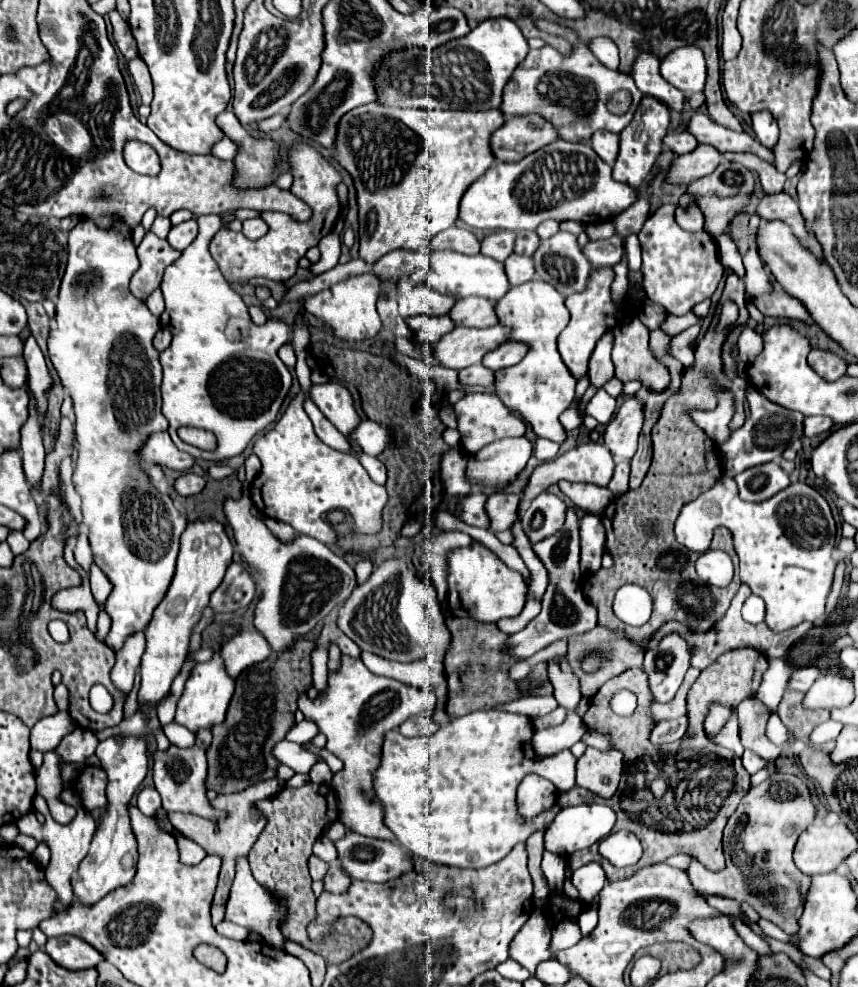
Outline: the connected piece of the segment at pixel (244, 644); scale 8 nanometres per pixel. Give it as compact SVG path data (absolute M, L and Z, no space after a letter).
M244 630L234 640L226 642L220 654L228 670L228 676L236 680L236 676L240 676L244 668L250 668L252 664L260 664L262 660L266 660L270 656L270 646L264 640L264 636L260 636L260 632Z

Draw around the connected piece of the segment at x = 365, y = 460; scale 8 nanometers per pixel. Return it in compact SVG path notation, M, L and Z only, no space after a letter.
M364 452L356 453L364 468L368 471L371 479L377 484L385 485L387 480L387 470L384 464L376 457L372 457Z

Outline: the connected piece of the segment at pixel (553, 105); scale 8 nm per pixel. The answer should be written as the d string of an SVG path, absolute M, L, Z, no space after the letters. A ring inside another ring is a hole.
M544 46L540 50L530 50L528 58L514 72L512 82L504 88L500 110L504 116L544 116L544 120L548 120L556 128L560 140L588 142L590 136L600 128L620 134L630 124L640 96L644 94L636 88L630 74L606 68L586 46L578 46L572 56L562 56L552 46ZM622 88L632 94L632 106L624 116L614 116L612 112L608 112L606 104L610 96Z

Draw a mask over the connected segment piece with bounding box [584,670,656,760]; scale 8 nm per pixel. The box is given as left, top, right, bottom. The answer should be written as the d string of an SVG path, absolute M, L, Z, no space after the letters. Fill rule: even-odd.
M630 670L630 672L624 672L624 674L620 674L620 676L614 676L612 680L608 680L598 692L596 692L596 696L590 700L590 708L588 708L588 712L584 714L584 724L590 728L590 730L596 730L596 732L602 732L602 734L610 734L612 736L612 742L614 742L614 748L616 750L620 750L624 756L626 756L626 760L638 760L638 756L644 756L646 754L646 748L648 746L652 746L650 744L650 732L652 732L652 728L654 728L654 716L652 716L652 712L650 712L650 706L654 704L654 698L652 698L652 692L650 692L650 688L648 688L648 674L646 672L642 672L642 670ZM630 686L634 686L632 688L632 692L636 694L636 698L640 698L638 700L638 708L634 710L634 714L632 716L618 716L618 714L614 714L612 712L612 708L610 708L610 700L612 700L612 696L620 690L620 688L630 688Z

